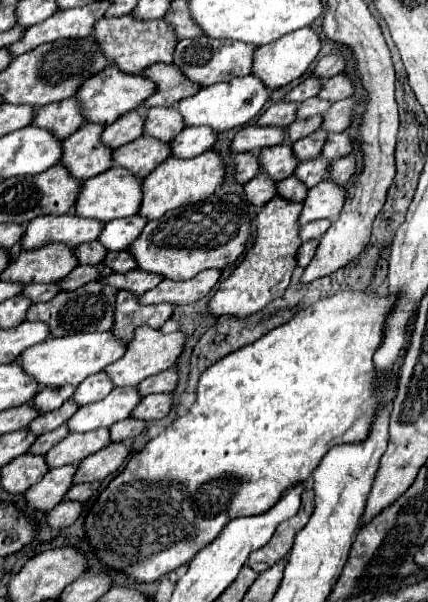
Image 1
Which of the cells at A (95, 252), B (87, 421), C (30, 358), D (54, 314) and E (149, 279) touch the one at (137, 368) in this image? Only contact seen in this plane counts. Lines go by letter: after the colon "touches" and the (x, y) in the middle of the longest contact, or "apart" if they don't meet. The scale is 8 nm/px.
A: apart
B: touches (124, 386)
C: touches (116, 359)
D: apart
E: apart

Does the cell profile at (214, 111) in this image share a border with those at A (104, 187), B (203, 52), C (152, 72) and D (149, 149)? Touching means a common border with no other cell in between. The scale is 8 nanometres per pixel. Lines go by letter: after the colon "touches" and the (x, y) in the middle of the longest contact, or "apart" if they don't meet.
A: apart
B: touches (225, 80)
C: touches (187, 96)
D: apart

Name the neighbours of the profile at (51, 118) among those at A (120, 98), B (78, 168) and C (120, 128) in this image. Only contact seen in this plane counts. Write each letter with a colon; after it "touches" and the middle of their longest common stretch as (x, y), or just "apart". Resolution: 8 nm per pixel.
A: touches (80, 107)
B: touches (74, 131)
C: apart

